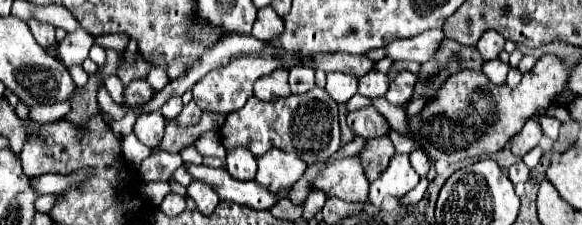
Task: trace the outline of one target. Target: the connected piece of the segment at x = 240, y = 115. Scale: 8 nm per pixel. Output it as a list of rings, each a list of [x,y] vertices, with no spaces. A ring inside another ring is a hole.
[[[317,85],[303,95],[291,95],[277,101],[259,101],[251,97],[245,107],[227,115],[219,133],[225,149],[241,145],[251,149],[257,157],[263,155],[263,151],[275,147],[281,151],[297,153],[307,165],[325,163],[341,147],[337,101]]]

